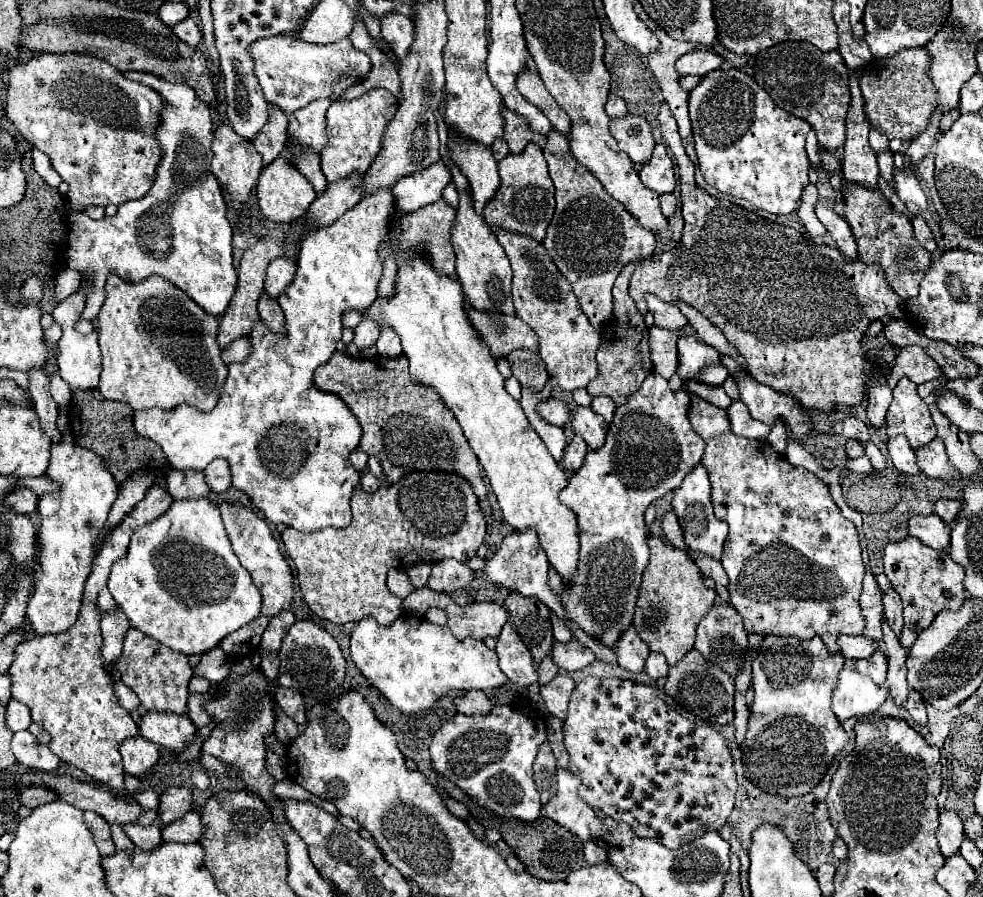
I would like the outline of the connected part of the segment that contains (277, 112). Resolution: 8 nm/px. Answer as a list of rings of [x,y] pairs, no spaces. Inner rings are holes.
[[[270,107],[268,123],[254,139],[254,147],[264,157],[264,165],[274,161],[280,155],[282,143],[284,143],[284,123],[288,121],[288,115],[280,107]]]

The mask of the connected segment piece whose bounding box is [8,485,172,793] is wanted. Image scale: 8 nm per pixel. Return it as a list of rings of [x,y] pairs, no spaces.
[[[152,485],[146,491],[144,499],[134,505],[124,521],[104,535],[104,541],[92,563],[92,573],[86,581],[86,597],[76,623],[64,633],[36,635],[20,643],[14,649],[14,661],[8,669],[8,677],[12,679],[12,697],[28,705],[32,711],[32,721],[40,723],[50,733],[50,749],[64,763],[78,767],[118,793],[124,791],[124,769],[118,747],[124,739],[136,737],[138,727],[130,713],[122,709],[112,695],[112,677],[106,673],[104,659],[100,655],[102,637],[96,597],[100,589],[106,587],[112,563],[126,557],[134,531],[158,519],[170,505],[172,497],[164,487]]]

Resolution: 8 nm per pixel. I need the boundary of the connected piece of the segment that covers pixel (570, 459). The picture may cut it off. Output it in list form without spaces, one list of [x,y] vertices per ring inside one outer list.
[[[574,435],[574,439],[570,441],[570,445],[566,445],[566,449],[564,449],[562,467],[564,467],[566,471],[576,471],[576,469],[582,465],[586,451],[588,451],[586,441],[584,441],[582,437]]]

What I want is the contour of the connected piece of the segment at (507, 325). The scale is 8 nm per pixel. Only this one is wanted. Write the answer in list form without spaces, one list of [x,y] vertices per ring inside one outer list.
[[[468,307],[468,313],[476,331],[482,335],[484,343],[490,347],[496,359],[506,357],[514,349],[528,349],[538,353],[538,337],[524,321],[520,321],[520,317],[480,313],[472,307]]]

